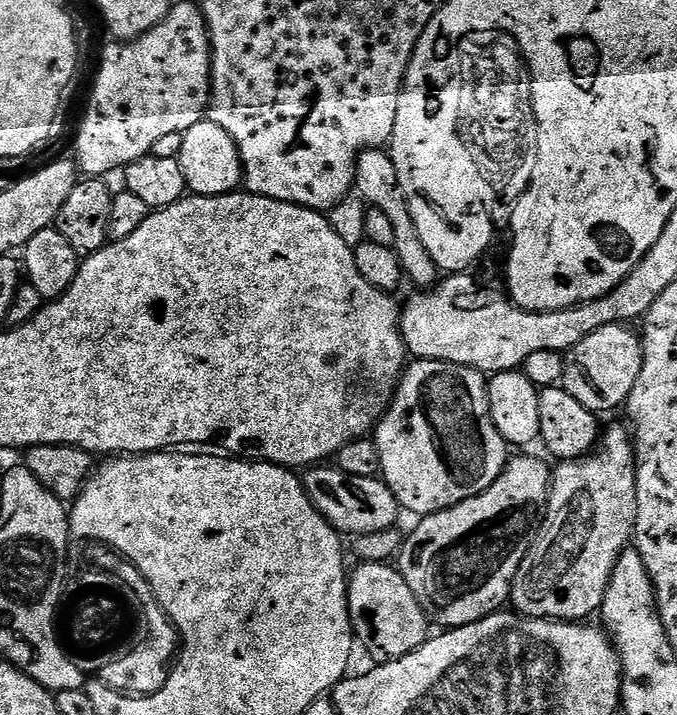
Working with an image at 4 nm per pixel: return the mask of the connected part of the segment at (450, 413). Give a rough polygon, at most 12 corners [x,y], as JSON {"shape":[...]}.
{"shape":[[413,359],[374,429],[416,518],[481,496],[509,445],[476,368]]}

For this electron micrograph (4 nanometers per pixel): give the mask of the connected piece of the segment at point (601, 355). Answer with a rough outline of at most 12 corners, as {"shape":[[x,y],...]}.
{"shape":[[594,330],[564,356],[562,386],[591,412],[627,405],[644,345]]}

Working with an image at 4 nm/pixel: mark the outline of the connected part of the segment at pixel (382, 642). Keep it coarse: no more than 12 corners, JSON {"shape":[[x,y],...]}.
{"shape":[[360,564],[348,582],[355,639],[376,662],[429,639],[399,571]]}

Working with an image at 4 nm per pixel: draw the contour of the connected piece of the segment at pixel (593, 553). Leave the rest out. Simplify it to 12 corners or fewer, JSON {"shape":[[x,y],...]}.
{"shape":[[629,429],[557,463],[512,583],[533,620],[599,613],[633,543]]}

